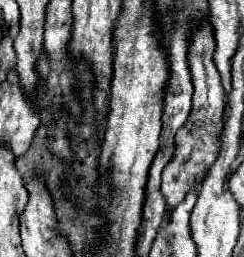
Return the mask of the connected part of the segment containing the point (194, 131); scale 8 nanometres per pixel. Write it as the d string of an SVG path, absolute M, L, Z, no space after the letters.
M208 22L200 26L200 30L192 36L190 42L190 72L194 82L194 104L188 120L176 132L176 152L174 158L166 164L162 172L162 194L166 198L168 210L178 206L182 198L190 190L200 188L202 174L206 174L208 166L216 160L220 148L220 130L222 130L222 114L224 114L224 88L220 82L220 74L212 62L212 54L216 50L216 42L212 38L212 28Z

